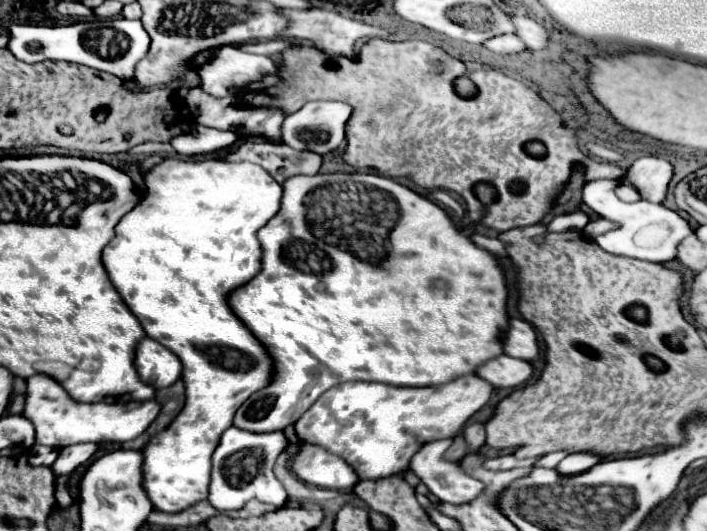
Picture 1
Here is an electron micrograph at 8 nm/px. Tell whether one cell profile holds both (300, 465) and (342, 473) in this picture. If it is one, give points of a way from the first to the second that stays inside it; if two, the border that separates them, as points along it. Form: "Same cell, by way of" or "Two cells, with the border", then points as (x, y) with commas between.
Same cell, by way of (332, 467)

